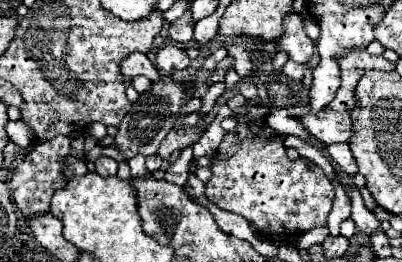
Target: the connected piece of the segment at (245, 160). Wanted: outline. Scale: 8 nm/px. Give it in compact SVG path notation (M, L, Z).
M269 82L267 84L267 94L269 94L269 102L261 102L259 98L253 98L253 100L247 100L245 106L233 110L233 116L237 118L237 128L225 134L223 142L219 144L217 152L213 154L213 162L211 162L213 176L205 184L205 196L215 206L219 206L223 210L229 210L229 212L235 212L235 214L241 214L243 218L247 218L249 224L253 224L259 234L268 236L270 240L282 240L285 243L291 243L296 241L301 234L309 232L311 228L327 226L327 216L331 212L335 188L317 164L311 164L305 158L297 158L297 160L287 158L287 148L283 144L283 134L269 128L265 124L265 120L251 120L249 118L249 110L253 106L265 106L267 108L265 116L267 116L267 114L275 112L277 108L287 108L287 106L297 104L297 96L283 82Z

